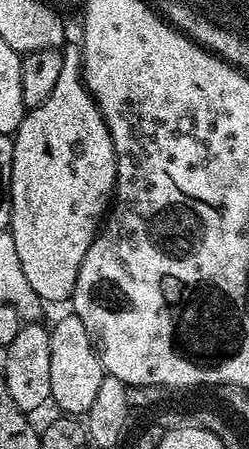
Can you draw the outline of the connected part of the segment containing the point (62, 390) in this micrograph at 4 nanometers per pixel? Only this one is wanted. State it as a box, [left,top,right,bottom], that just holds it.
[49,315,104,415]

